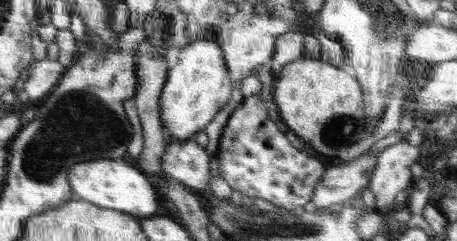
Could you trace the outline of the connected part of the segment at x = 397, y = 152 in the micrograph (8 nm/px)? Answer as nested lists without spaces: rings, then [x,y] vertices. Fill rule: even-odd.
[[[404,140],[388,146],[377,154],[377,164],[366,189],[374,194],[372,208],[365,211],[389,212],[396,195],[400,191],[410,190],[414,178],[410,167],[418,162],[420,150]]]

